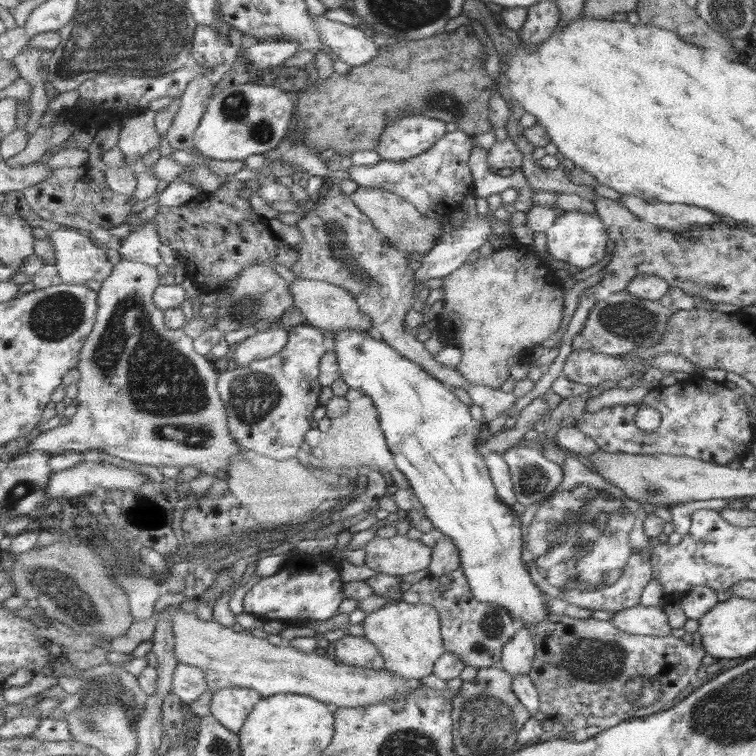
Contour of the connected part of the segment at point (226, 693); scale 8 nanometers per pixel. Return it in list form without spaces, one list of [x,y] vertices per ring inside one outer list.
[[[225,688],[210,695],[211,714],[235,733],[240,732],[253,708],[263,698],[261,693],[251,688]]]

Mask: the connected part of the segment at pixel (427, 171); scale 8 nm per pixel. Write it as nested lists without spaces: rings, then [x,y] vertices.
[[[457,128],[429,148],[429,151],[411,160],[380,160],[372,166],[353,165],[347,172],[358,187],[381,188],[393,192],[409,200],[423,216],[433,220],[444,220],[455,211],[463,211],[465,198],[470,195],[475,197],[476,180],[470,165],[473,150],[473,136]]]

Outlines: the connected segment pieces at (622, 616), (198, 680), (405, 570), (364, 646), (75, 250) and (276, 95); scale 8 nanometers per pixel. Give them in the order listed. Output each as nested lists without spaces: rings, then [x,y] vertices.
[[[633,606],[612,613],[608,622],[620,632],[639,636],[667,636],[670,627],[661,608]]]
[[[178,664],[174,675],[173,688],[185,704],[195,702],[199,696],[211,692],[203,670],[191,664]]]
[[[396,534],[390,538],[373,537],[366,545],[369,567],[391,576],[413,574],[432,563],[433,548],[419,539]]]
[[[345,635],[340,640],[336,640],[333,654],[343,664],[381,670],[385,668],[386,663],[379,650],[373,642],[364,636]]]
[[[59,228],[47,233],[63,283],[102,283],[113,273],[114,266],[107,260],[107,254],[91,238],[75,229]]]
[[[258,82],[229,85],[212,98],[194,137],[194,146],[202,156],[220,161],[245,161],[251,155],[263,155],[281,146],[292,129],[296,100],[292,94],[273,85]]]

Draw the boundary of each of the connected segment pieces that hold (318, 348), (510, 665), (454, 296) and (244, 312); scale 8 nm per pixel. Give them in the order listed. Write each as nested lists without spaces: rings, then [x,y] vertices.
[[[309,324],[296,325],[290,328],[289,342],[283,351],[275,356],[263,360],[255,360],[245,366],[220,372],[218,391],[225,404],[228,405],[229,429],[239,445],[245,450],[261,452],[265,456],[277,460],[301,457],[301,444],[305,442],[305,434],[311,430],[313,412],[320,407],[321,396],[320,364],[323,356],[328,352],[323,344],[321,329]]]
[[[524,624],[514,639],[505,644],[502,653],[500,663],[502,669],[515,678],[523,674],[529,675],[533,662],[536,660],[534,628]]]
[[[513,243],[513,246],[493,251],[490,256],[478,255],[474,262],[465,263],[456,272],[442,278],[445,307],[439,315],[435,332],[462,350],[462,363],[456,369],[467,382],[503,388],[511,376],[509,360],[524,356],[529,348],[543,344],[561,328],[561,320],[565,320],[565,284],[554,272],[532,246]]]
[[[255,264],[250,268],[245,268],[232,284],[232,289],[232,292],[225,295],[222,291],[210,295],[204,290],[199,295],[201,304],[217,306],[214,328],[224,335],[235,334],[236,330],[249,328],[249,326],[255,327],[258,332],[266,331],[273,327],[267,320],[279,321],[291,306],[295,306],[291,286],[275,272],[271,265]]]

